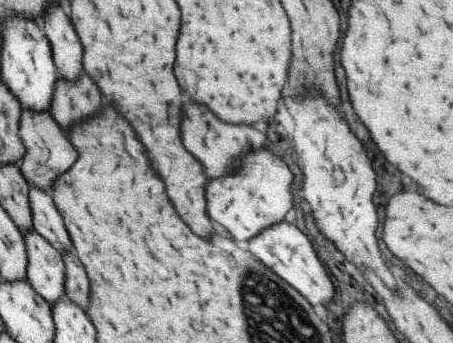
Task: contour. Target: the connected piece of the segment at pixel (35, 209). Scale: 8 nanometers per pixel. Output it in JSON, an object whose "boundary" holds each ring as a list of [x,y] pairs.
{"boundary":[[[29,184],[29,204],[34,230],[59,252],[71,252],[73,244],[65,230],[64,220],[55,206],[50,191],[40,190]]]}

